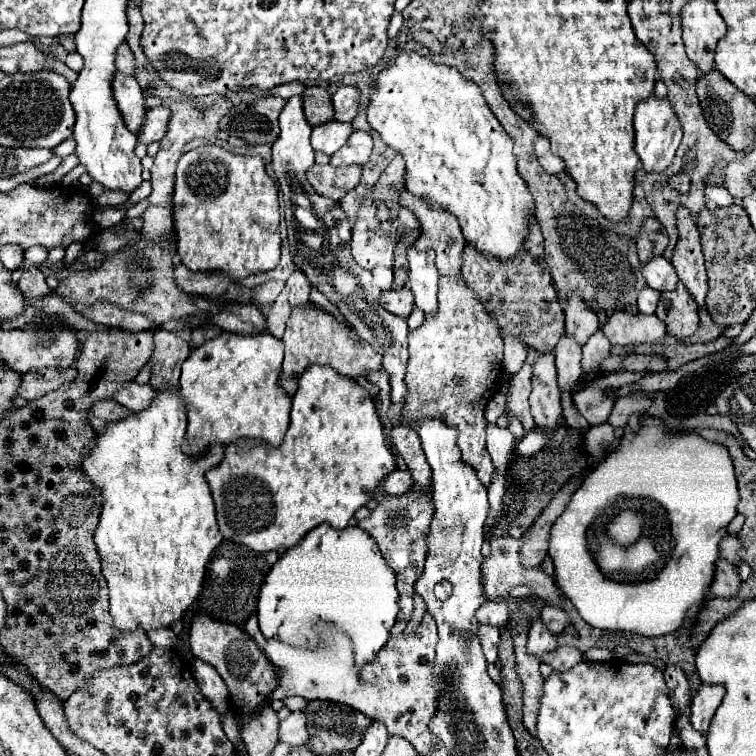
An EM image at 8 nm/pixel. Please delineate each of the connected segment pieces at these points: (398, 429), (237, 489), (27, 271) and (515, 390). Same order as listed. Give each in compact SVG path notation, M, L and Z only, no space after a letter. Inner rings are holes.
M404 424L394 426L392 444L394 450L406 460L406 466L412 470L412 478L416 478L416 486L412 486L410 492L430 496L430 466L426 462L418 434Z
M308 366L298 380L296 394L292 396L290 428L282 444L260 444L244 450L238 442L230 442L224 448L222 462L206 472L216 504L220 534L256 552L270 552L296 546L322 522L332 528L346 528L354 512L370 500L378 482L396 468L396 458L388 448L382 428L384 426L368 390L352 378L338 374L332 366Z
M20 266L20 290L26 298L40 298L44 294L50 292L50 288L46 286L46 280L44 280L44 274L38 266Z
M528 362L522 364L522 368L510 376L508 382L508 396L506 396L506 410L510 410L524 426L524 430L536 428L532 416L530 416L530 406L528 406L528 396L530 396L530 378L532 378L532 366Z

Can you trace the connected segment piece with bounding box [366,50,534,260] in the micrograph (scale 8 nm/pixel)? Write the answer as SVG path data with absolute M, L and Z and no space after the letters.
M402 50L376 76L370 102L366 106L366 116L368 124L380 134L382 142L404 158L404 186L408 192L430 200L434 208L452 212L460 222L466 242L476 246L480 252L498 256L502 260L508 260L516 254L524 242L528 216L534 212L534 200L524 180L516 172L512 138L490 112L484 96L472 80L464 78L452 66L436 64L416 52Z

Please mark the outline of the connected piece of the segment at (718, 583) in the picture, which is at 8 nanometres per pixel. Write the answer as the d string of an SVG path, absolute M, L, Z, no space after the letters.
M720 560L716 564L716 574L714 574L714 584L712 584L712 594L718 598L732 598L738 594L742 584L742 578L738 574L738 566L734 566L728 560Z

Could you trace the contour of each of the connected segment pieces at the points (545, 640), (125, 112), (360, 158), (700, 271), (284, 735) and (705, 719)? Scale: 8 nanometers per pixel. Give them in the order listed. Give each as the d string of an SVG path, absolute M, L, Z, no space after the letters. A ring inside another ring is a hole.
M540 618L530 626L528 630L527 650L528 654L536 656L538 660L544 658L544 654L548 654L550 650L556 650L558 642L556 636L552 632L548 632L544 628L544 624L540 622Z
M116 72L112 78L112 94L114 94L118 110L126 122L126 128L130 132L136 132L140 128L140 122L142 122L142 116L146 110L144 96L140 92L136 78Z
M354 130L348 142L330 158L332 166L350 166L350 164L364 164L368 162L372 152L372 138L368 132Z
M680 206L676 210L676 220L678 220L678 244L672 254L672 266L676 268L678 278L694 296L696 304L704 308L708 278L704 270L704 254L700 248L698 228L686 206Z
M292 712L284 722L280 722L278 738L280 738L280 742L286 742L288 746L294 746L294 748L302 746L308 738L304 714L302 712Z
M700 684L694 698L692 698L692 726L706 734L712 714L720 706L720 700L724 698L726 688L722 684Z

